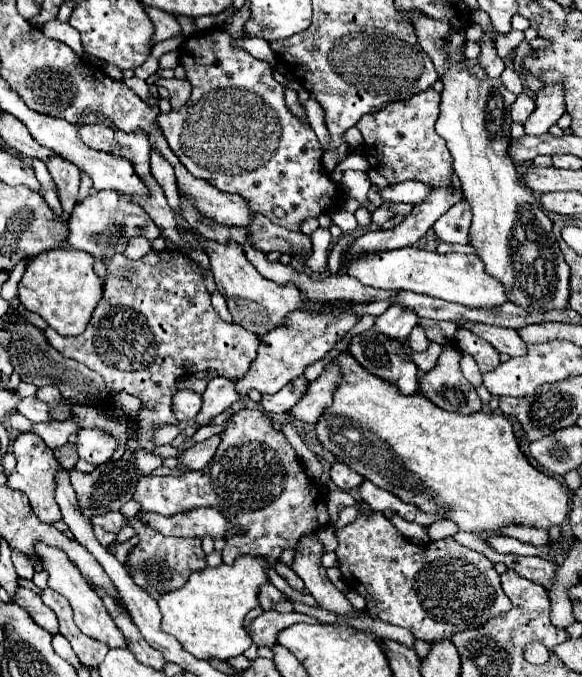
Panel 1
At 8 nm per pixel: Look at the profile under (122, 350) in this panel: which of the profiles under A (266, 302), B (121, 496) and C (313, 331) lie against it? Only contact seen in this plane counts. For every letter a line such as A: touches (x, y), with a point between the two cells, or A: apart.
A: touches (246, 329)
B: touches (137, 466)
C: touches (253, 360)

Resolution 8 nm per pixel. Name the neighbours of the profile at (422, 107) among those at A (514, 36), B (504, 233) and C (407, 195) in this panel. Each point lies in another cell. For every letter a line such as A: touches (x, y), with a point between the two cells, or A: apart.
A: apart
B: touches (441, 136)
C: touches (412, 180)

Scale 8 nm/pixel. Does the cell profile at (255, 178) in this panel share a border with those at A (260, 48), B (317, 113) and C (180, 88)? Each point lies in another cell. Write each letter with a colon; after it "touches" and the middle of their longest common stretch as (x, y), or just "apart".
A: touches (250, 54)
B: touches (316, 136)
C: touches (188, 95)

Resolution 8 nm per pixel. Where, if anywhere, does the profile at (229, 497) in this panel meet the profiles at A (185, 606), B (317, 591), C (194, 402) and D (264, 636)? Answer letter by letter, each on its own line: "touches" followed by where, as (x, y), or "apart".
A: touches (246, 555)
B: touches (296, 541)
C: apart
D: apart

